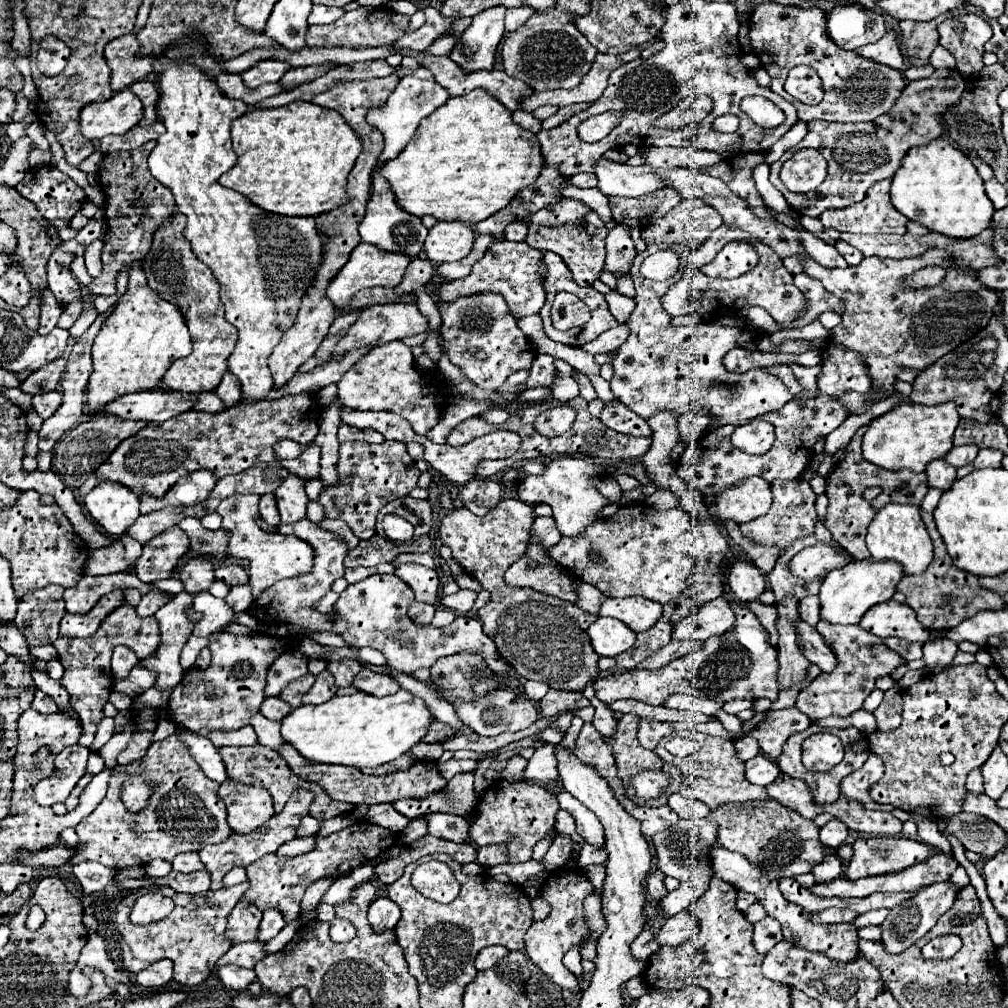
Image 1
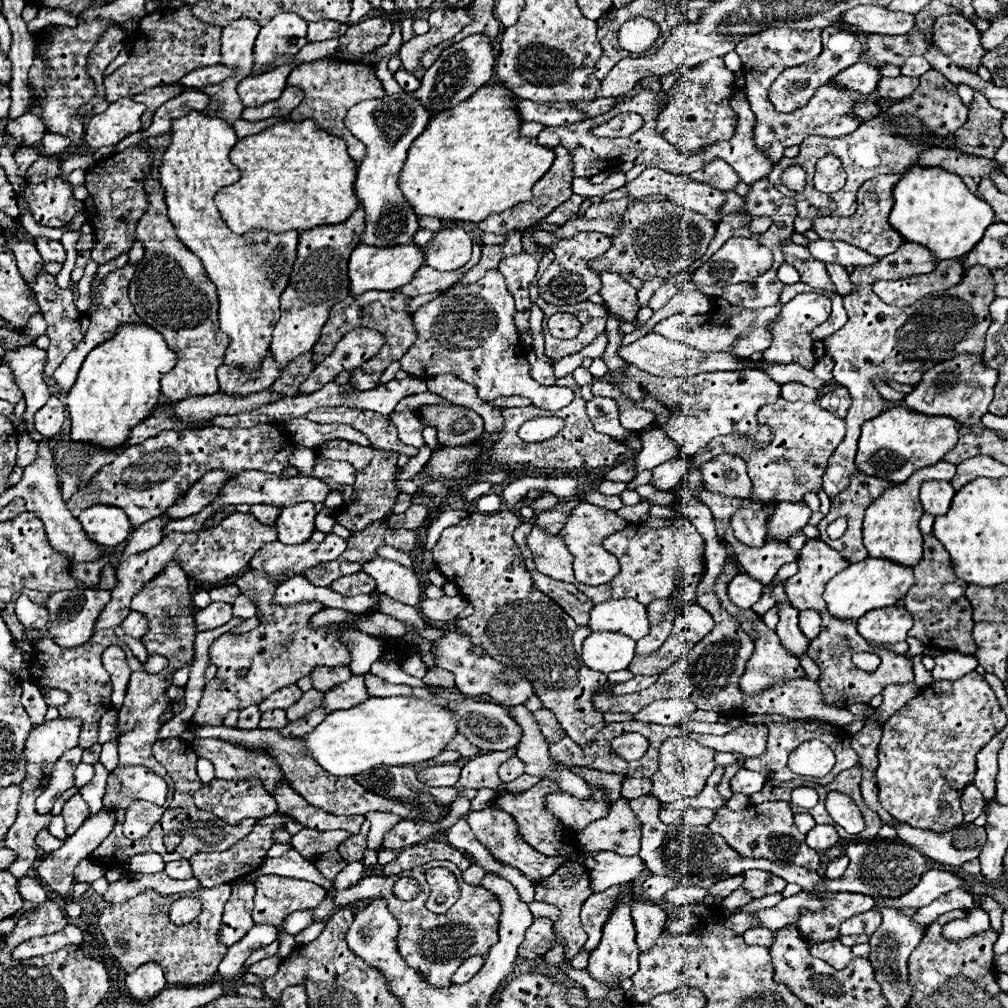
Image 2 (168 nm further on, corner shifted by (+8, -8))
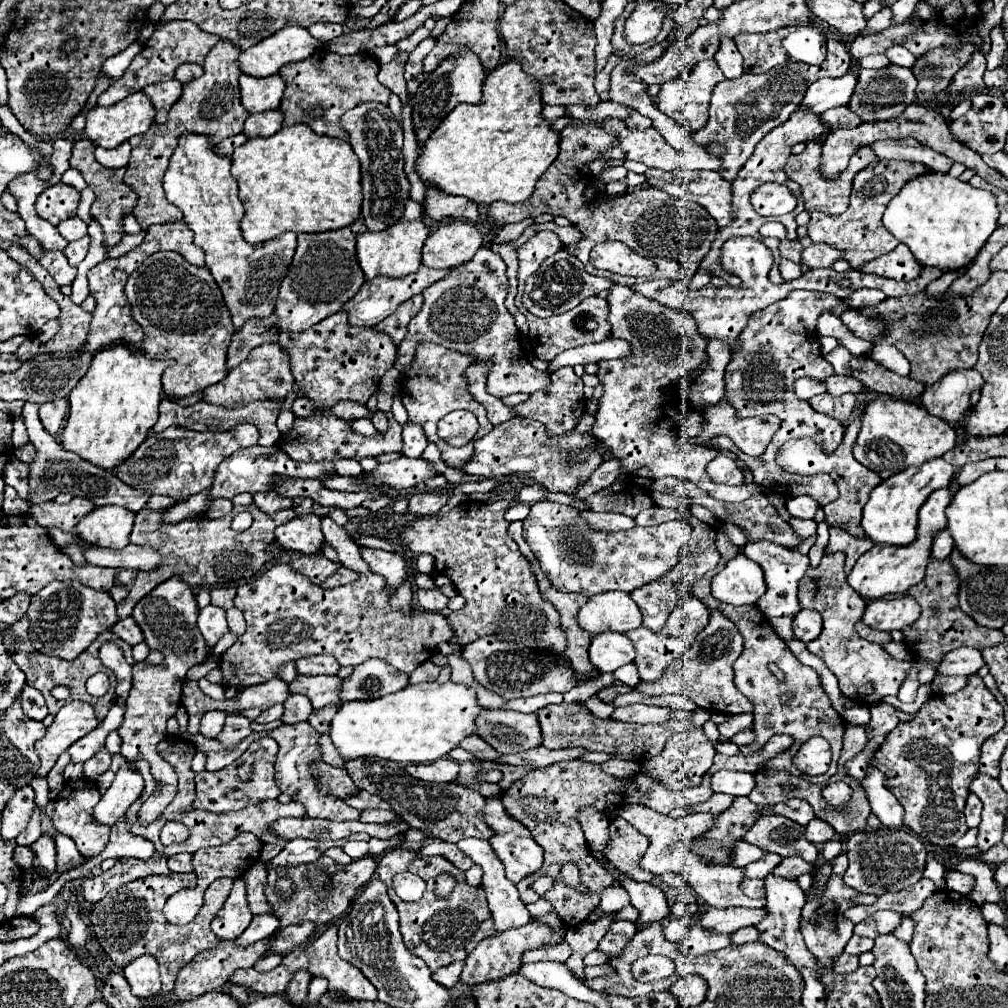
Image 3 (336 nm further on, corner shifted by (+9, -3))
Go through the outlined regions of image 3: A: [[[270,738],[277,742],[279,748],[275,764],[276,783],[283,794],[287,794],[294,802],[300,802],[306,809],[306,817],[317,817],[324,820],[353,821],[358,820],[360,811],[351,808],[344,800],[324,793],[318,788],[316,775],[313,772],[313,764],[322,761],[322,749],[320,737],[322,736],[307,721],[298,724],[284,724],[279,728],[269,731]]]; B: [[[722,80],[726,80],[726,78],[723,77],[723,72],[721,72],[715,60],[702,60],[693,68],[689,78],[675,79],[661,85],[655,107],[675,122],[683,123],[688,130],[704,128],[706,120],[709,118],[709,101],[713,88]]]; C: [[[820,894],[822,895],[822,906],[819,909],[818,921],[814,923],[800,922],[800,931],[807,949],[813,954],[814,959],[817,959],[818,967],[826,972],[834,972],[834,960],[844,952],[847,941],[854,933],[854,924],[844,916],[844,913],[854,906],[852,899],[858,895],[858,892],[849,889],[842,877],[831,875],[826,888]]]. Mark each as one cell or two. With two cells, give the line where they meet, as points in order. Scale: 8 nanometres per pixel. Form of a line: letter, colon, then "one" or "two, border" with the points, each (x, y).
A: one
B: one
C: one

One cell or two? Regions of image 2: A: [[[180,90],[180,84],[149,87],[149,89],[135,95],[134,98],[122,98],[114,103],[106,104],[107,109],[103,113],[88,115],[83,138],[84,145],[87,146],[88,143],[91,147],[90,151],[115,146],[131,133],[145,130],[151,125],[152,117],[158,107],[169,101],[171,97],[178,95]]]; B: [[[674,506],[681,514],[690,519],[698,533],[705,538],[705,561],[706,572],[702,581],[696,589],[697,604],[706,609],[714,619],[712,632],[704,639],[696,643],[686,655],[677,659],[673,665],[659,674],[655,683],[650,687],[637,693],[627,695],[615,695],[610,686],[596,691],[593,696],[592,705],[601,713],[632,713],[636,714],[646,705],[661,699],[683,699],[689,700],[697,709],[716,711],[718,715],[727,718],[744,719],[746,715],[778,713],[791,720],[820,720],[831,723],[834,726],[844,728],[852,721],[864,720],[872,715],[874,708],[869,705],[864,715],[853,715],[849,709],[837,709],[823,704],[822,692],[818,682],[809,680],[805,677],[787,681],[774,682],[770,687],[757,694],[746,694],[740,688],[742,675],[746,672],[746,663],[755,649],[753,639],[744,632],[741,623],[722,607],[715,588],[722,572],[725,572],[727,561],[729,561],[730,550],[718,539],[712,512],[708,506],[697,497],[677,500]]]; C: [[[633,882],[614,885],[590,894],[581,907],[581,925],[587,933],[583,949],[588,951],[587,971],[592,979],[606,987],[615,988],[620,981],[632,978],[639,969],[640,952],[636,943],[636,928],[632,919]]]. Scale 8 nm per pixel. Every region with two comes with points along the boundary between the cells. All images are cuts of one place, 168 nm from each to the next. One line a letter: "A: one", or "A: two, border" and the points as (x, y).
A: two, border (132, 99), (141, 102), (145, 106), (140, 115), (141, 129)
B: one
C: two, border (626, 884), (627, 888), (616, 896), (608, 916), (601, 927), (600, 940), (589, 954)

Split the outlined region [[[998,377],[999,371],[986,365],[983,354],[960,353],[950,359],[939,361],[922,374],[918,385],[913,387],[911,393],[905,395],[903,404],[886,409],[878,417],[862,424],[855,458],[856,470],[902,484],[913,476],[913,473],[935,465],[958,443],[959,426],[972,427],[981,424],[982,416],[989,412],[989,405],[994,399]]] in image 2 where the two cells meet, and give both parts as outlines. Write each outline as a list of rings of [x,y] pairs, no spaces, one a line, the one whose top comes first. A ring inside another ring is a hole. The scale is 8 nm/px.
[[[960,353],[927,369],[902,403],[917,413],[950,417],[957,426],[979,426],[982,416],[989,412],[998,377],[999,371],[986,365],[983,354]]]
[[[899,404],[862,424],[857,444],[856,470],[902,484],[920,469],[935,465],[958,443],[957,423],[945,416],[930,416]]]

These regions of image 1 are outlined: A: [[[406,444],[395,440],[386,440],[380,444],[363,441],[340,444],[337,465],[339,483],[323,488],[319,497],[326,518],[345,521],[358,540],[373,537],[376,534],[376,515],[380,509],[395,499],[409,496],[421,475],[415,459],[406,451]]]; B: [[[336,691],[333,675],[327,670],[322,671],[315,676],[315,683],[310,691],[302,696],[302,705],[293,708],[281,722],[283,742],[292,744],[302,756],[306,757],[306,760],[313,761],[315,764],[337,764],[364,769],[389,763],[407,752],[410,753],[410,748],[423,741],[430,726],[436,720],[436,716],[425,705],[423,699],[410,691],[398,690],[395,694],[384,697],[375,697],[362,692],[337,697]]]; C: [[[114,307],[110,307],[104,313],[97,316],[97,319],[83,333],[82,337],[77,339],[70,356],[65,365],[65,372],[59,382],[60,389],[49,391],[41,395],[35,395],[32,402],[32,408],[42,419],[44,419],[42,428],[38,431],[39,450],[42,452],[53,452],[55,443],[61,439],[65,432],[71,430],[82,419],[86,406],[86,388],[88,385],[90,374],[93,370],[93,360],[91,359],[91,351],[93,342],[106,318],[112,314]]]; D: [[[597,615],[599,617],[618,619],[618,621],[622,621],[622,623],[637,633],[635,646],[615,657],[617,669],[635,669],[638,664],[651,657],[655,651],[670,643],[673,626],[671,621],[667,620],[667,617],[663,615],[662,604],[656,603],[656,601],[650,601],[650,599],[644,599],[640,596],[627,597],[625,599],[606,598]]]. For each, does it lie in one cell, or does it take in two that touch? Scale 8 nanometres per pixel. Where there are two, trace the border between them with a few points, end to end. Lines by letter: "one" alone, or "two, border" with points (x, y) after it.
A: one
B: two, border (335, 696), (319, 704), (302, 704)
C: two, border (60, 389), (62, 395), (61, 404), (44, 420)
D: two, border (662, 614), (652, 626), (637, 634)

